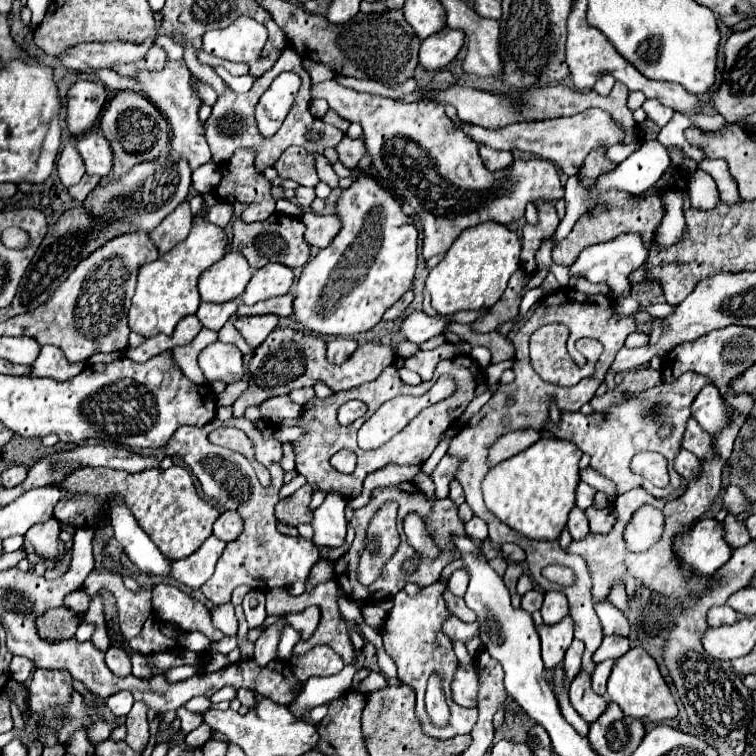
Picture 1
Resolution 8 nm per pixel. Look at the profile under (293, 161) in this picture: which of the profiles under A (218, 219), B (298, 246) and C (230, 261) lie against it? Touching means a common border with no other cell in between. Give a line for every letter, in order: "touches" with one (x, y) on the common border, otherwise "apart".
A: apart
B: apart
C: apart

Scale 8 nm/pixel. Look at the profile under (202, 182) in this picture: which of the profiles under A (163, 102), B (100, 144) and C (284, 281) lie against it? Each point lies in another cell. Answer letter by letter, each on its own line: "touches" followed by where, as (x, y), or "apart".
A: touches (202, 165)
B: apart
C: apart

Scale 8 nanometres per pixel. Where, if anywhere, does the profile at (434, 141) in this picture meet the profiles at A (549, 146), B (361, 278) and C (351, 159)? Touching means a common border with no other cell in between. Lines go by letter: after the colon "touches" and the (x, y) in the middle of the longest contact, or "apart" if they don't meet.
A: touches (463, 132)
B: touches (388, 187)
C: touches (364, 143)

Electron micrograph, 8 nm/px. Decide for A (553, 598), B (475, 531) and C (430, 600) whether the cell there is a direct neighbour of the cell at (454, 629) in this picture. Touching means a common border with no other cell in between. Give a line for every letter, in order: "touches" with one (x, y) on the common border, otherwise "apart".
A: apart
B: apart
C: touches (443, 631)

